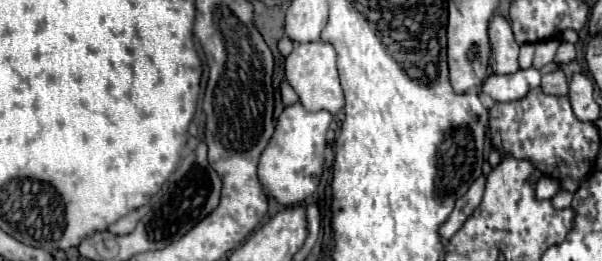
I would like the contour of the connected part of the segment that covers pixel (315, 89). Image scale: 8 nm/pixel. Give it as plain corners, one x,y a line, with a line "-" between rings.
317,41
317,43
303,43
295,45
293,51
285,59
285,79
299,95
301,105
307,111
319,111
325,109
331,115
335,115
343,107
343,91
339,85
337,65
335,65
335,49
329,43

